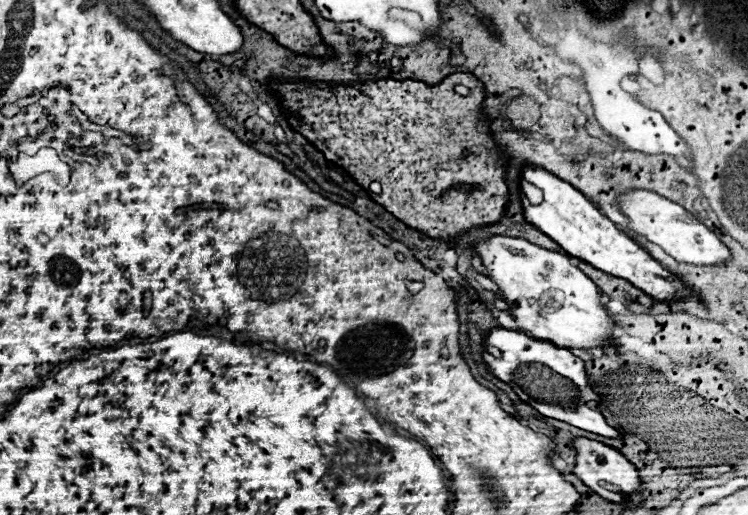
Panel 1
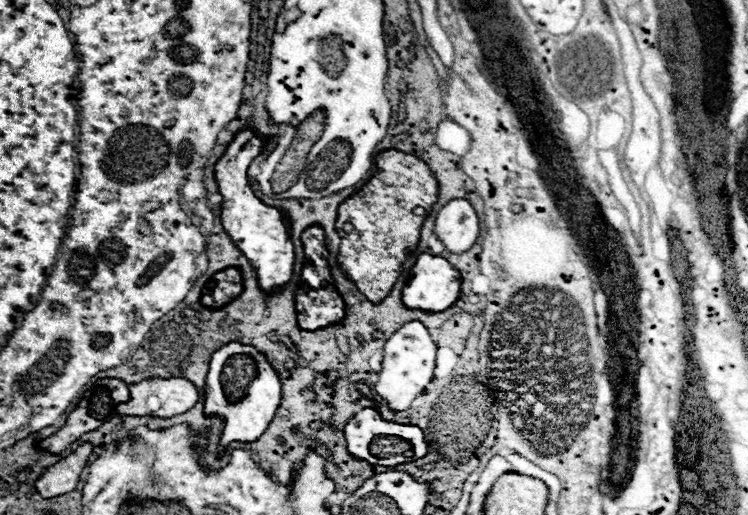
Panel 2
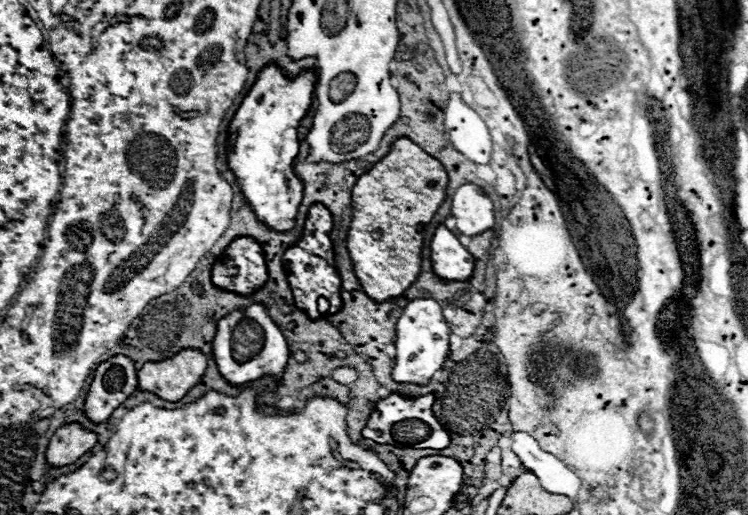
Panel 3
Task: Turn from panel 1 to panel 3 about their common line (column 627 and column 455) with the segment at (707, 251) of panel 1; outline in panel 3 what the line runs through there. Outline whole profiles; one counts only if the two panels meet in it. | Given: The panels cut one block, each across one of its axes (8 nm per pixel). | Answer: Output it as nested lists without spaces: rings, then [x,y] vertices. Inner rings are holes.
[[[464,184],[452,196],[452,216],[456,216],[456,228],[462,234],[474,236],[474,234],[490,230],[494,226],[494,204],[484,194],[484,190],[480,186],[476,186],[476,184]]]

